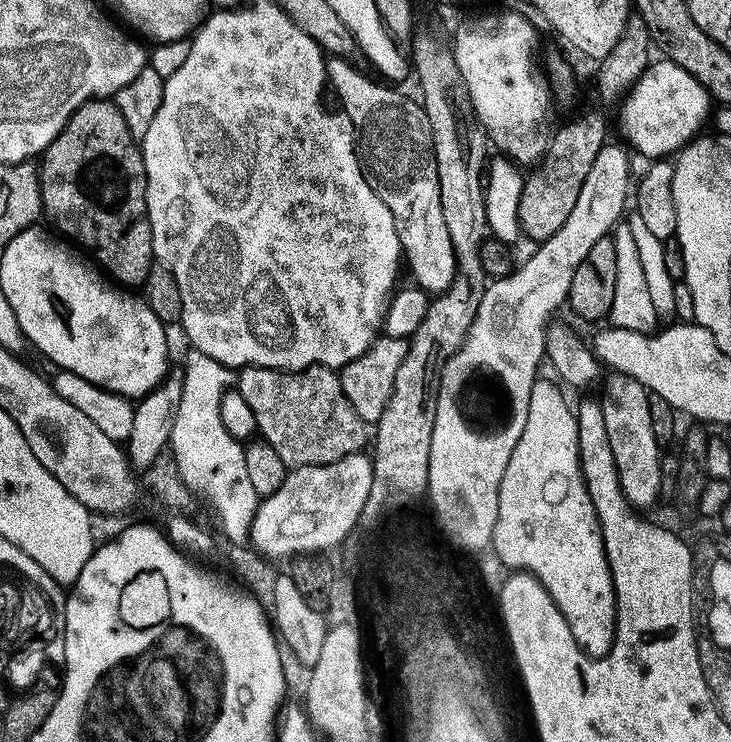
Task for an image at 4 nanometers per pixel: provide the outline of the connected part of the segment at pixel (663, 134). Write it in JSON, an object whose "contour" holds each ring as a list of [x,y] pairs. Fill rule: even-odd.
{"contour":[[[657,59],[638,78],[619,105],[620,128],[625,136],[623,139],[642,155],[652,156],[648,158],[671,157],[701,135],[700,127],[707,120],[709,123],[713,108],[714,101],[698,78],[682,70],[682,66],[670,59]]]}

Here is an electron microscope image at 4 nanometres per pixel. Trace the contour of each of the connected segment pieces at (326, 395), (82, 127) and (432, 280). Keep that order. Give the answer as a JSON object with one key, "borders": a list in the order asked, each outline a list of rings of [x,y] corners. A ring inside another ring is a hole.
{"borders":[[[[279,368],[239,369],[238,390],[254,410],[256,427],[262,439],[278,452],[278,457],[289,469],[302,466],[322,466],[338,462],[355,452],[364,452],[370,432],[361,416],[350,406],[342,390],[339,371],[335,368],[302,368],[298,372],[282,372]]],[[[97,98],[84,103],[69,118],[54,142],[50,142],[50,146],[44,149],[38,171],[43,219],[48,219],[61,237],[69,241],[77,240],[81,244],[79,247],[113,281],[121,280],[116,282],[124,286],[144,285],[154,267],[152,231],[146,206],[146,166],[143,149],[128,131],[126,118],[122,117],[115,101]]],[[[329,55],[326,60],[328,66],[327,83],[336,91],[336,96],[340,99],[339,107],[342,109],[344,115],[350,118],[350,122],[356,131],[356,147],[360,157],[360,166],[364,170],[364,177],[366,182],[374,190],[374,194],[378,194],[378,198],[382,198],[382,202],[386,202],[386,210],[390,210],[390,214],[394,218],[394,226],[398,230],[398,238],[400,239],[400,246],[402,249],[403,259],[406,261],[406,266],[412,270],[412,276],[417,285],[423,288],[429,294],[439,294],[445,292],[447,288],[452,285],[452,279],[456,273],[456,255],[454,254],[454,246],[450,242],[450,230],[446,230],[446,221],[442,218],[442,198],[440,197],[440,183],[438,182],[438,162],[434,154],[434,138],[430,130],[430,122],[424,113],[423,103],[411,100],[408,96],[403,96],[400,92],[395,92],[395,87],[389,86],[387,83],[381,82],[379,79],[371,80],[368,76],[363,76],[358,69],[355,68],[352,62],[342,57]]]]}

